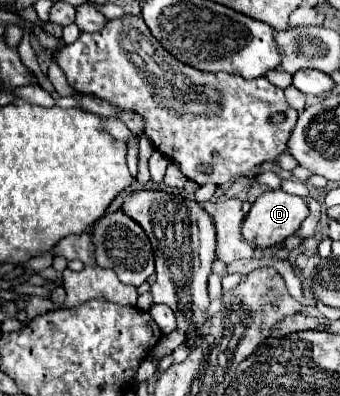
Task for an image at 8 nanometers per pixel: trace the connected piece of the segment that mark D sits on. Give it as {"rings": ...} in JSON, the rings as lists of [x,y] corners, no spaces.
{"rings":[[[282,189],[262,193],[254,201],[250,213],[244,219],[242,239],[248,241],[248,243],[254,243],[254,247],[262,247],[262,249],[274,247],[278,243],[284,243],[284,239],[290,237],[292,233],[296,233],[306,217],[308,217],[308,205],[306,205],[306,201],[302,197],[284,193]]]}

